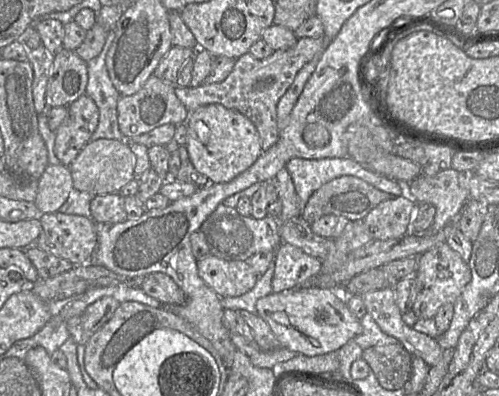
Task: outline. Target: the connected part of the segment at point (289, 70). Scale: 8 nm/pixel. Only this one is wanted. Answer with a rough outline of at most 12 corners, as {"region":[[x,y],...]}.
{"region":[[300,38],[246,53],[219,83],[178,87],[188,112],[220,104],[249,118],[262,152],[276,143],[277,104],[325,48]]}

